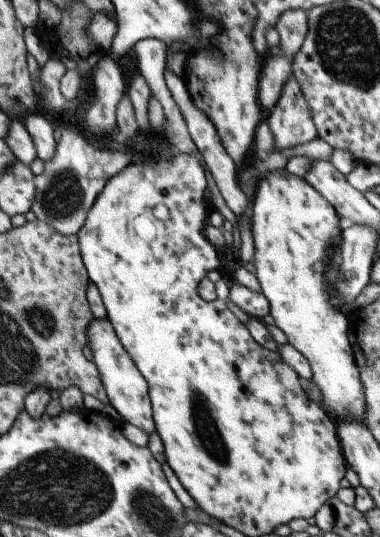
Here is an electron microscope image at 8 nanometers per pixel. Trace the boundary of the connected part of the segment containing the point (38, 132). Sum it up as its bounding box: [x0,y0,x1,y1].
[24,112,56,163]

